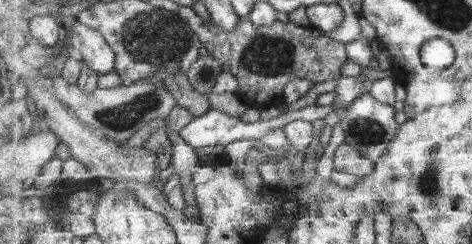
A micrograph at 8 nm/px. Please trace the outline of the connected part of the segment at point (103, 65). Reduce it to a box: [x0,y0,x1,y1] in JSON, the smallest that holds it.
[69,22,116,76]

